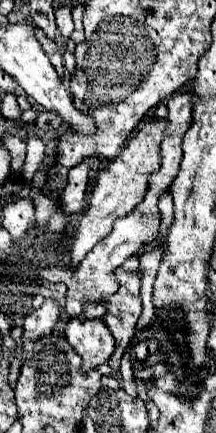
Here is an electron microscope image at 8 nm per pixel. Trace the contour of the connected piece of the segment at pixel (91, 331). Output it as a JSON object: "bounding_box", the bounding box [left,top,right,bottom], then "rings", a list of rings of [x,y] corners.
{"bounding_box":[64,319,114,371],"rings":[[[68,319],[64,335],[72,349],[82,357],[84,371],[108,362],[114,353],[114,337],[100,319]]]}

